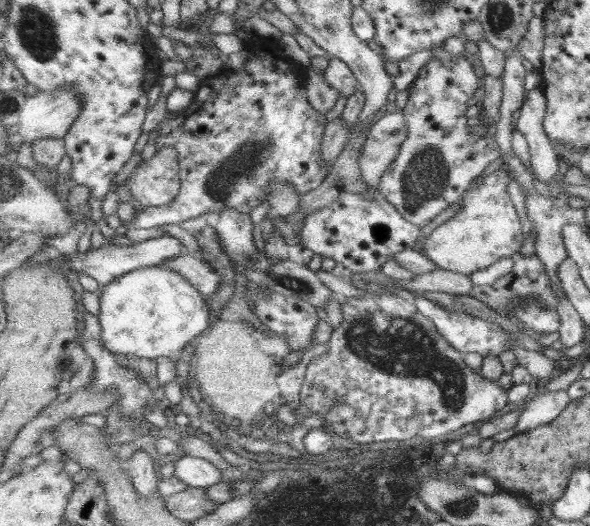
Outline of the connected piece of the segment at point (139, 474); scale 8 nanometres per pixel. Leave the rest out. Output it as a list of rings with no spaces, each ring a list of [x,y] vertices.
[[[141,450],[134,452],[126,466],[132,477],[132,483],[136,485],[142,497],[150,497],[156,493],[160,478],[156,476],[155,461],[146,452]]]

